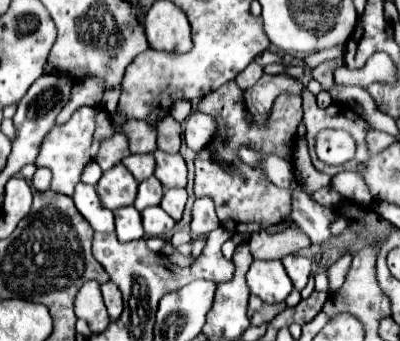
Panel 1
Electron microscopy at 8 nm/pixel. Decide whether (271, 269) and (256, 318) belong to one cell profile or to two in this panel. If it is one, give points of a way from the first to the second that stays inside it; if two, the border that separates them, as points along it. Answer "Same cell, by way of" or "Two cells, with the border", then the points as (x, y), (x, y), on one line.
Two cells, with the border (250, 293), (256, 294), (259, 298), (261, 298), (263, 302), (269, 304), (276, 304), (285, 301)

